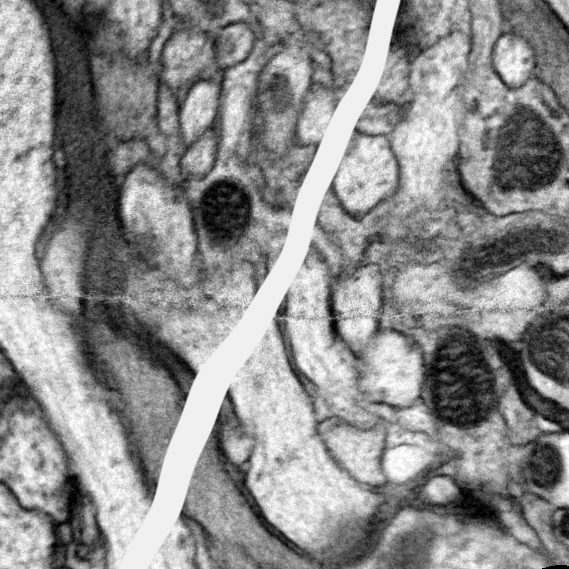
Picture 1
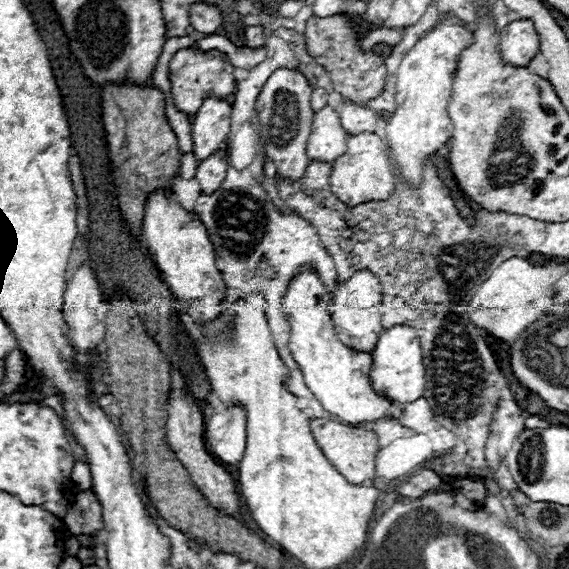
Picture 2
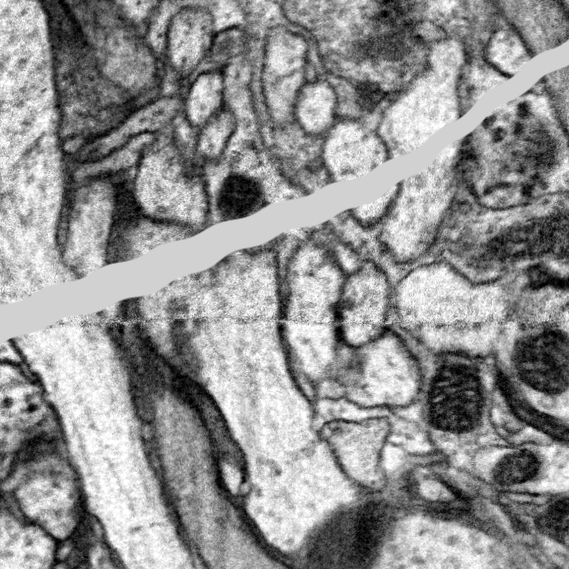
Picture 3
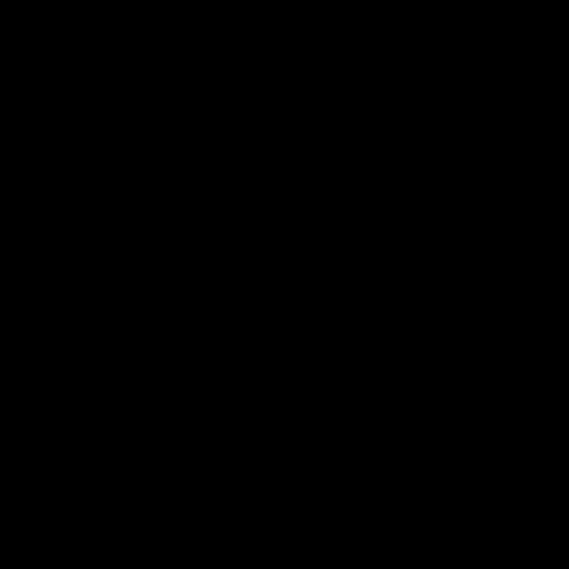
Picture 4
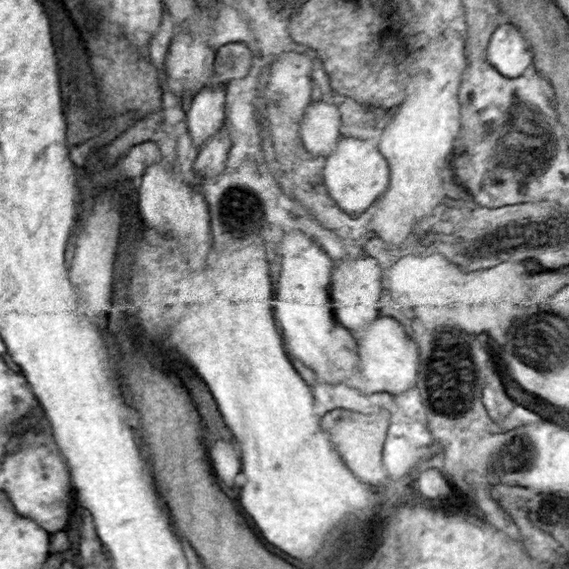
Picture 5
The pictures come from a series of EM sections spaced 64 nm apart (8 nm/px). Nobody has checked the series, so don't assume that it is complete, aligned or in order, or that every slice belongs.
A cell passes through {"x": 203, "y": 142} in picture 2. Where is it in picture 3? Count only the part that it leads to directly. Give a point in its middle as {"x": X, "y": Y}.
{"x": 207, "y": 97}

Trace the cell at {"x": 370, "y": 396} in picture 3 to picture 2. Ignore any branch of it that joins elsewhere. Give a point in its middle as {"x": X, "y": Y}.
{"x": 399, "y": 368}

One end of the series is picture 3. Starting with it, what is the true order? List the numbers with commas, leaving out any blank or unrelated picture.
3, 5, 1, 2

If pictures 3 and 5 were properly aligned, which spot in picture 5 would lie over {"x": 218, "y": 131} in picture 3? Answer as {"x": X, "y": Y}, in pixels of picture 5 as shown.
{"x": 219, "y": 142}

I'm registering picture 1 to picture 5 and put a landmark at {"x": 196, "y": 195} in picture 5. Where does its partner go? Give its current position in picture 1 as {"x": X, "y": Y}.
{"x": 181, "y": 192}

